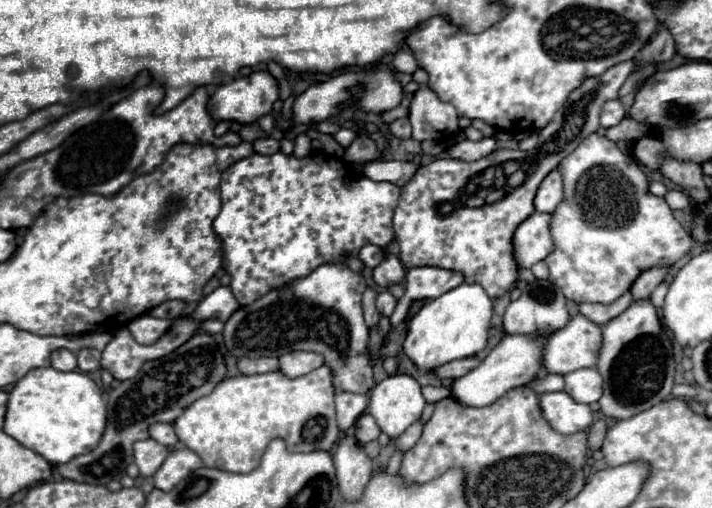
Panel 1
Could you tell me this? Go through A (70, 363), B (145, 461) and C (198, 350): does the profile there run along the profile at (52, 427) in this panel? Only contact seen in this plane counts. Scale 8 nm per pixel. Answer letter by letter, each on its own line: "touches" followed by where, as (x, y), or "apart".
A: touches (62, 370)
B: apart
C: touches (97, 443)

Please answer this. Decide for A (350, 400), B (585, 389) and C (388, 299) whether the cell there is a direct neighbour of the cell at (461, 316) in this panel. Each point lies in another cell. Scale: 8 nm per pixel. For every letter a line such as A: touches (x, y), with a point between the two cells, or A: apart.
A: apart
B: apart
C: apart

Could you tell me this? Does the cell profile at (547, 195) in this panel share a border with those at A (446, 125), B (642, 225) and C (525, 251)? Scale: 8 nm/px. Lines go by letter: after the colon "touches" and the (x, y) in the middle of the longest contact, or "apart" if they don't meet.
A: apart
B: touches (563, 189)
C: touches (543, 212)

